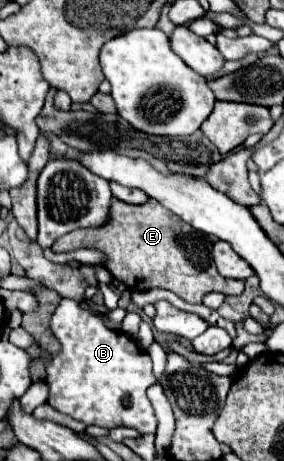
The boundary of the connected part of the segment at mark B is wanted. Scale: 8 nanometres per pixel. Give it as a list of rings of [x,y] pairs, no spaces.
[[[62,299],[50,319],[52,335],[60,341],[60,351],[50,355],[38,343],[28,347],[30,359],[44,359],[48,399],[56,411],[98,427],[134,427],[142,435],[156,433],[158,421],[146,389],[154,385],[152,361],[140,343],[122,331],[108,329],[100,317],[72,299]]]

